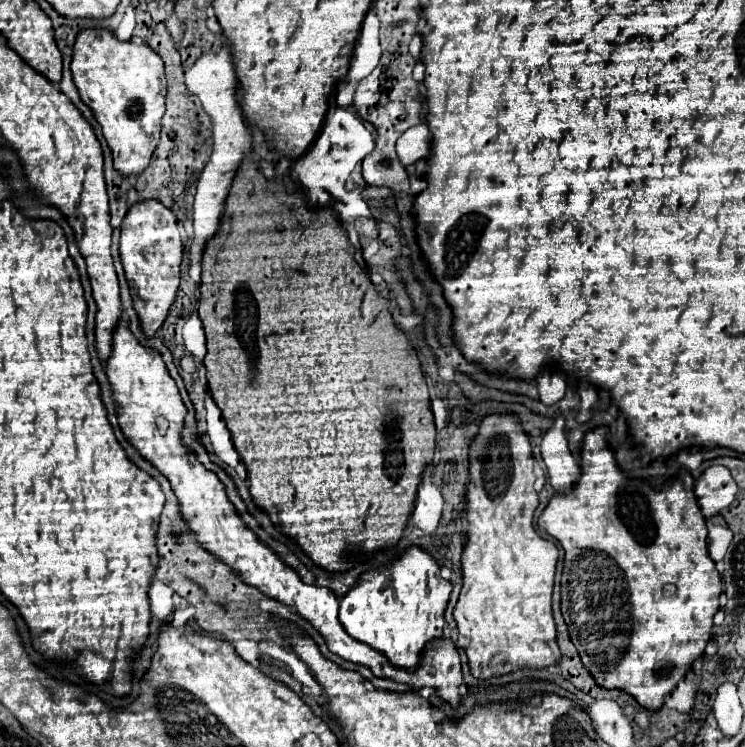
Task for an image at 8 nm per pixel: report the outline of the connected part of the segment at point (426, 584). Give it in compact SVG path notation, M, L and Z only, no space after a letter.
M414 545L392 565L364 573L360 583L340 599L338 619L352 639L380 651L400 669L414 669L420 665L426 645L444 637L444 611L450 591L452 583L440 577L436 561Z

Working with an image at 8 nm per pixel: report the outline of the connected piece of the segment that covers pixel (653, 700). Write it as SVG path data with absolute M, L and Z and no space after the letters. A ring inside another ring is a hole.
M598 427L592 429L590 433L586 433L584 437L584 447L582 447L582 477L580 481L574 485L574 489L568 495L554 495L548 503L548 507L542 511L540 519L538 519L538 527L544 529L548 535L552 535L554 539L560 541L560 545L564 547L564 573L562 573L562 615L564 621L568 625L570 631L570 639L578 649L578 655L582 659L582 665L588 669L588 673L594 677L596 685L604 687L604 689L620 689L630 693L644 709L648 711L658 711L666 697L676 689L676 685L680 683L680 679L686 675L688 667L694 665L694 661L698 657L704 655L706 643L710 641L710 631L712 631L712 619L718 611L718 597L722 593L722 581L720 581L720 573L716 571L714 561L708 555L708 545L706 545L706 519L700 513L696 495L694 495L694 479L688 471L682 471L680 477L676 477L674 481L670 481L664 491L652 491L644 481L640 479L626 479L626 475L618 469L614 453L610 451L608 443L606 443L606 427Z

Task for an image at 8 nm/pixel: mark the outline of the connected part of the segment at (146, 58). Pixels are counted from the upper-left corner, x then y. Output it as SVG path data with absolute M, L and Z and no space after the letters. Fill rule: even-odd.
M86 29L76 37L74 55L72 55L72 77L78 87L82 101L92 109L96 121L102 127L102 135L112 151L114 169L124 175L140 175L160 141L160 119L164 115L164 97L166 97L166 77L162 59L144 43L118 41L110 31L104 29Z

